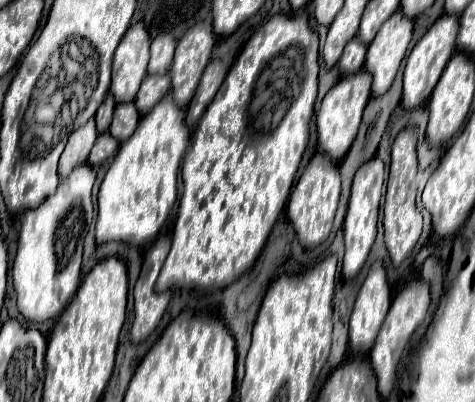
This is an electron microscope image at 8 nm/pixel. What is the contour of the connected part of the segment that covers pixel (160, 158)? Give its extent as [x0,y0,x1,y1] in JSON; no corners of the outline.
[96,94,190,246]

